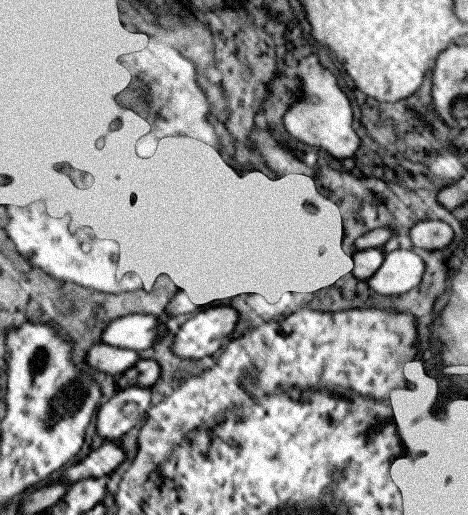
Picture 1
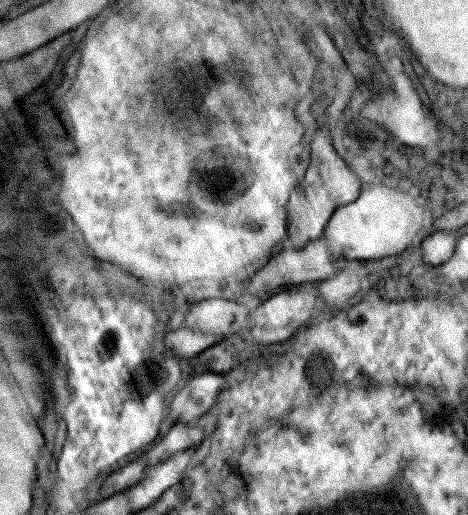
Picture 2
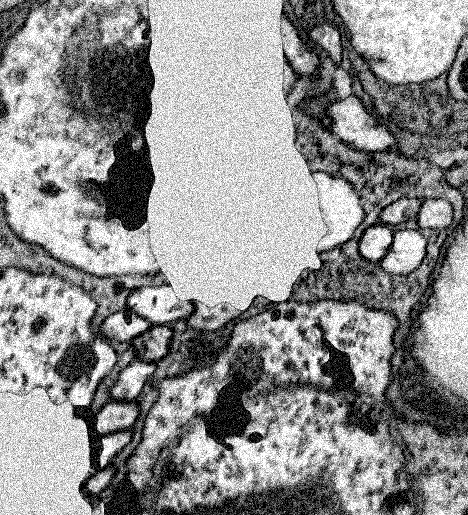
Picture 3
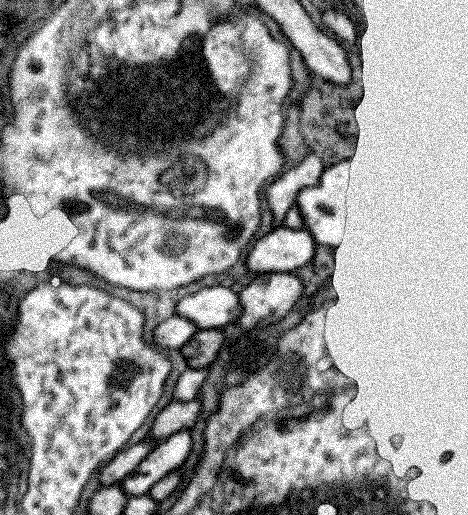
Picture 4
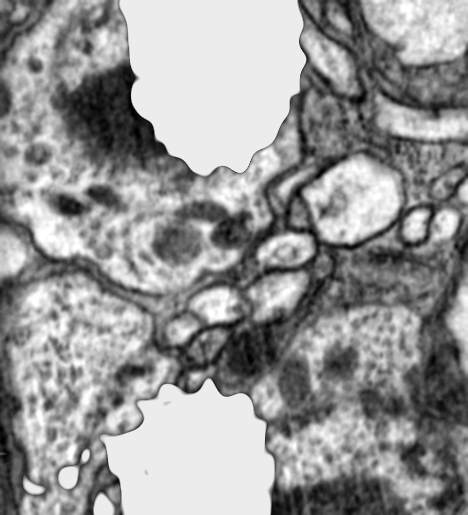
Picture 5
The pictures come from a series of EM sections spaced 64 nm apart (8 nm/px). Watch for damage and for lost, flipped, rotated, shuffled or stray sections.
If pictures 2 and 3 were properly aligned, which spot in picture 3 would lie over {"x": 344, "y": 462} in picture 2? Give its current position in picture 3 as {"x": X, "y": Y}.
{"x": 267, "y": 455}

